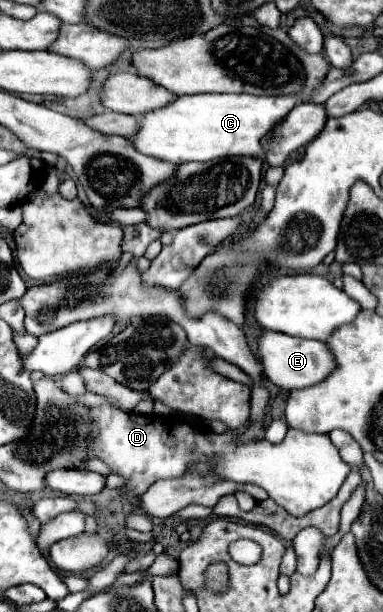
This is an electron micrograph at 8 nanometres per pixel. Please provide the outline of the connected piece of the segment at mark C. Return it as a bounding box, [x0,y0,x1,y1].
[127,95,297,165]

